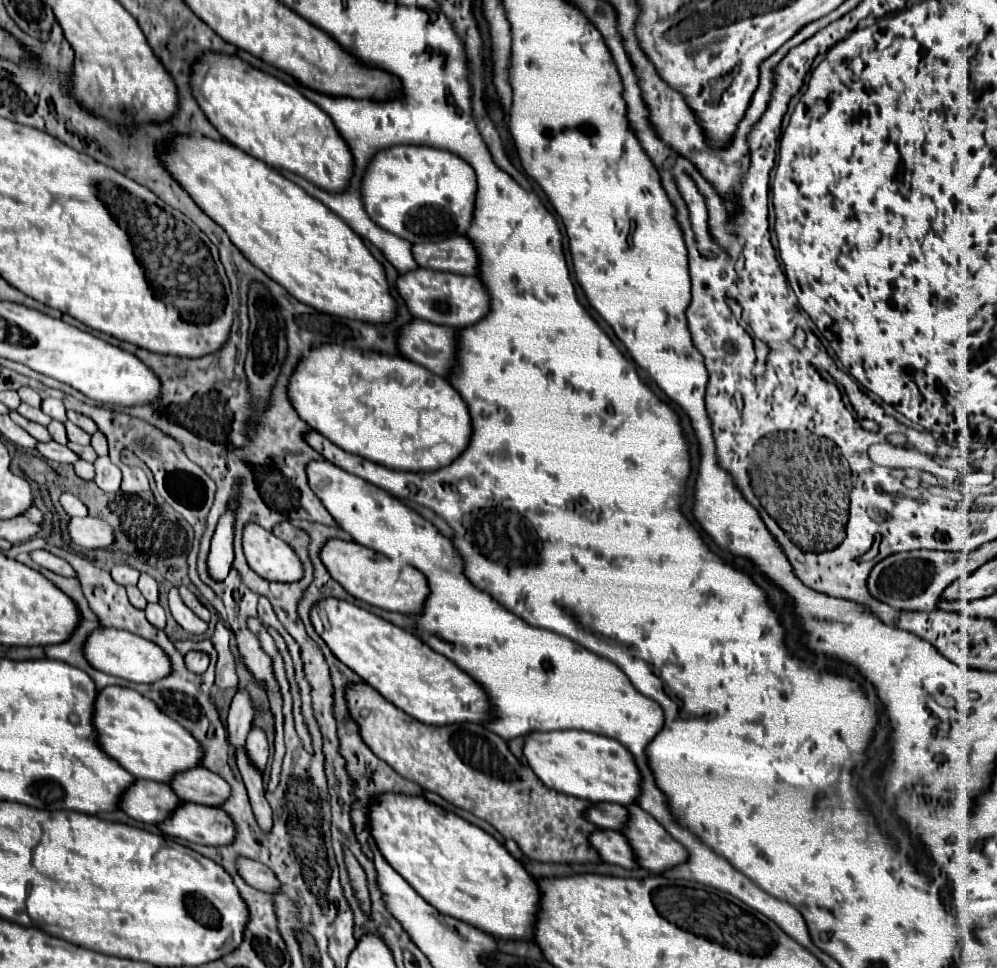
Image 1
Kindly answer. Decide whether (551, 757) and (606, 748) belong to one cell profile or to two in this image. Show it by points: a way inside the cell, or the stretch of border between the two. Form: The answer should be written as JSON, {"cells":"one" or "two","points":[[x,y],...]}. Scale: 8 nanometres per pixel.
{"cells":"one","points":[[573,763],[593,745]]}

